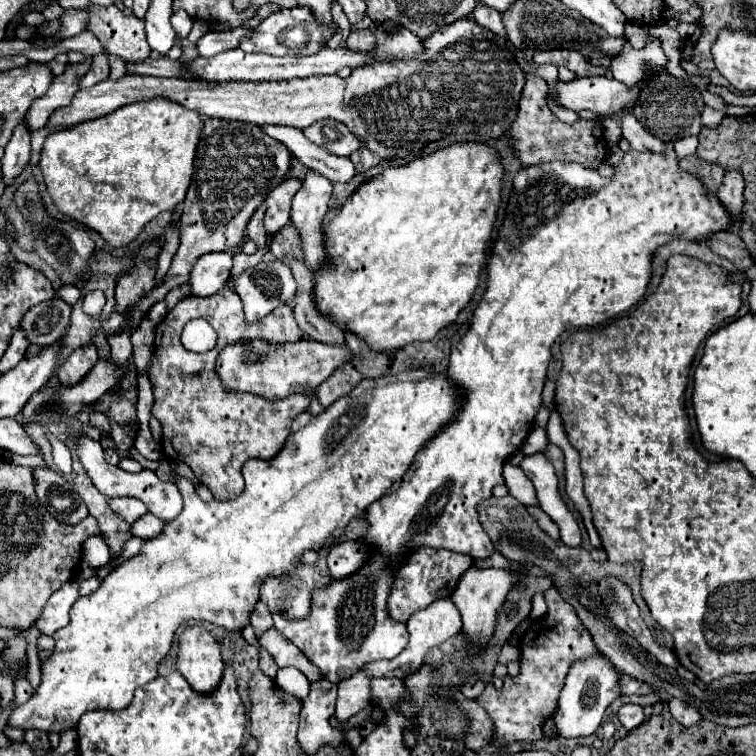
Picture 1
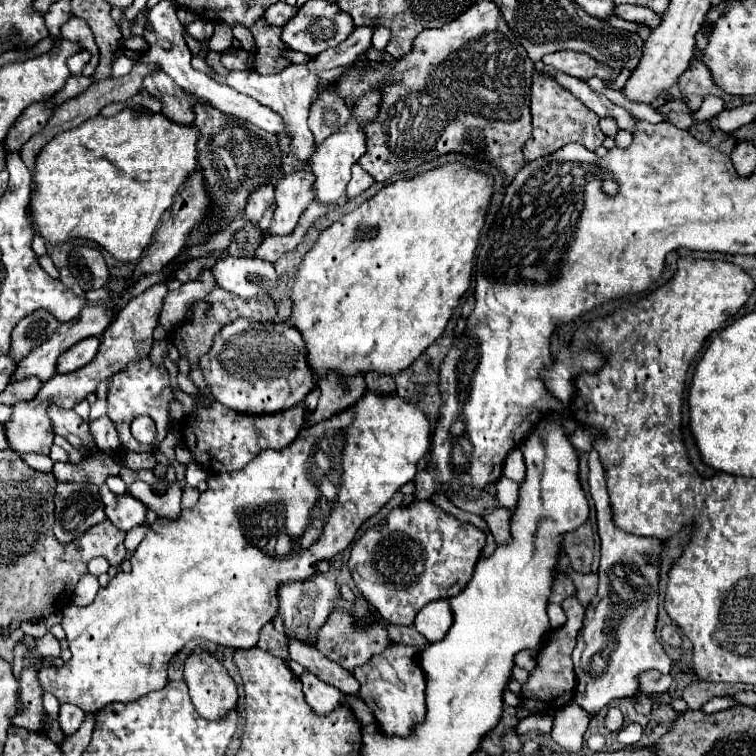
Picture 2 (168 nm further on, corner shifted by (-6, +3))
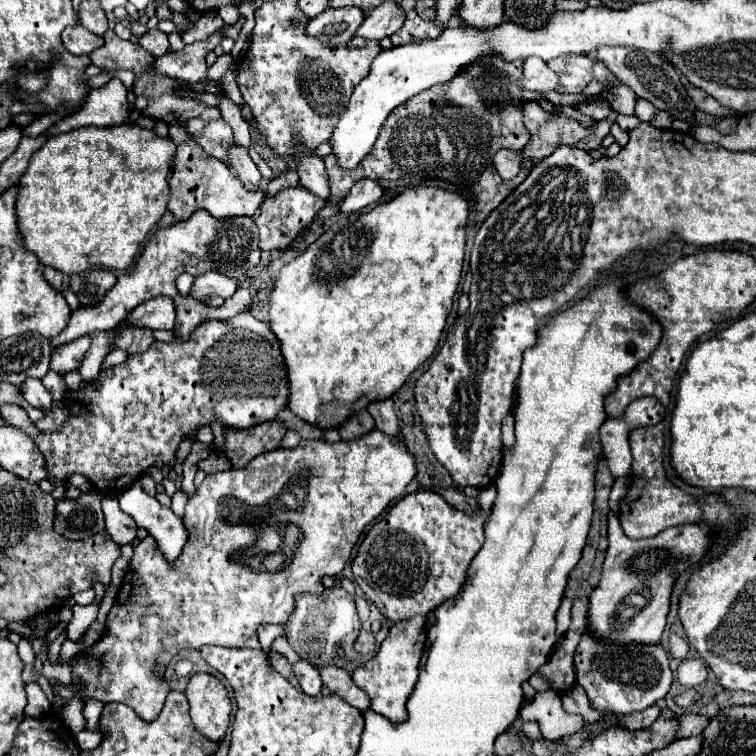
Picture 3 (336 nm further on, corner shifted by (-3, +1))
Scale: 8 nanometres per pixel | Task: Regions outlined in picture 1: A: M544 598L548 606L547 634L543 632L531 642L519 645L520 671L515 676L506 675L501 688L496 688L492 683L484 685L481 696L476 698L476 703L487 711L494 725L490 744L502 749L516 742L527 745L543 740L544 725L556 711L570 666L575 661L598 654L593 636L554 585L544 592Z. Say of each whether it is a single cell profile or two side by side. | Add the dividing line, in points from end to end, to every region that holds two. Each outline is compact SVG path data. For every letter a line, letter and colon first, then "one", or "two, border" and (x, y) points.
A: one

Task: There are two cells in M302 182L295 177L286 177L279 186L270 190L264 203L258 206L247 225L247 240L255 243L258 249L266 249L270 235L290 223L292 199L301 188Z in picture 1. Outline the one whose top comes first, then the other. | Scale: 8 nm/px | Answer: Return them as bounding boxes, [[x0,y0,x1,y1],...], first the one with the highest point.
[[264,177,302,235],[246,203,270,249]]

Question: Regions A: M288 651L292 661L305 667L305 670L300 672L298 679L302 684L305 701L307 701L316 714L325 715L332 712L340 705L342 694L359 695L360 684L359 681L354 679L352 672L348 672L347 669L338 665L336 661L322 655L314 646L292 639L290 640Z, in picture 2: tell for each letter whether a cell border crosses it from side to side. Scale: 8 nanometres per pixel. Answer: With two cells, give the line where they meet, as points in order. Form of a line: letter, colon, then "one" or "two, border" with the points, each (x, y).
A: two, border (305, 670), (307, 669), (316, 674), (323, 681), (335, 686), (342, 693)

